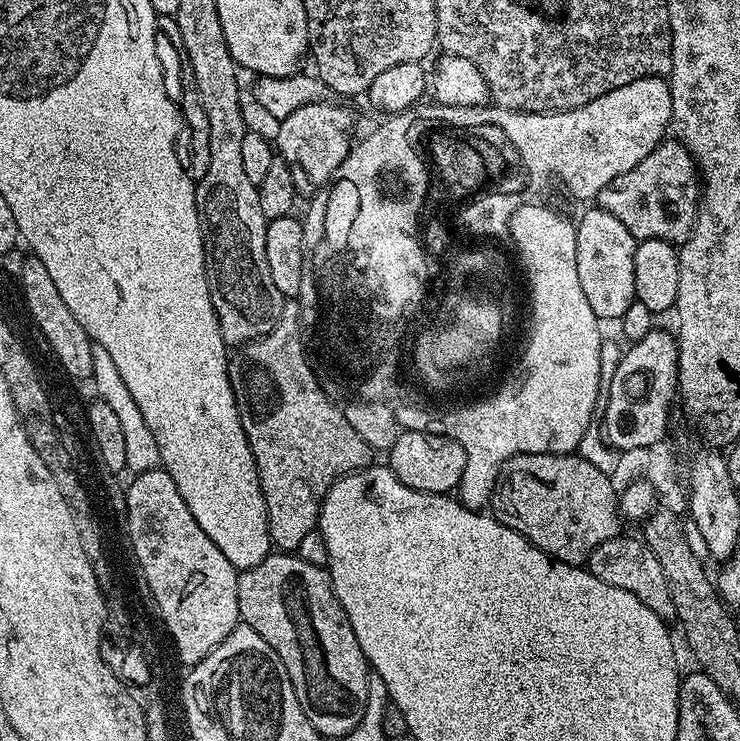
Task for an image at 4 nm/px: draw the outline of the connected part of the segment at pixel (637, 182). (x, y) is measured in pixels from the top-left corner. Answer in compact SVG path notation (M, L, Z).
M665 138L649 156L642 158L642 162L638 162L638 166L634 166L634 170L626 170L618 174L614 182L610 182L600 191L598 207L614 214L614 218L618 218L618 222L622 222L622 226L626 226L626 230L630 230L630 234L638 242L665 240L679 246L692 232L696 221L696 210L700 206L701 187L700 174L696 171L696 164L690 153L684 149L684 145L679 140Z

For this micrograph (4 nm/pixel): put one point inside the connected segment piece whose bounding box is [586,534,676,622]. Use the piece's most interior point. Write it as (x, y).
(622, 561)

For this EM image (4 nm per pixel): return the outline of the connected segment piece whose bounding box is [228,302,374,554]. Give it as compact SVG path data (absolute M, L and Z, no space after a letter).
M285 303L284 315L280 321L261 340L254 340L233 351L228 362L228 377L236 395L242 426L246 430L254 462L258 466L258 478L266 502L268 539L275 547L277 544L280 547L277 549L284 554L295 553L302 546L302 538L317 531L320 507L324 505L326 494L334 482L343 476L349 476L351 472L369 467L373 463L372 456L374 457L372 447L344 417L344 408L336 405L320 389L320 384L312 373L314 368L309 353L306 348L304 352L304 344L300 341L300 328L302 324L298 319L297 305Z

